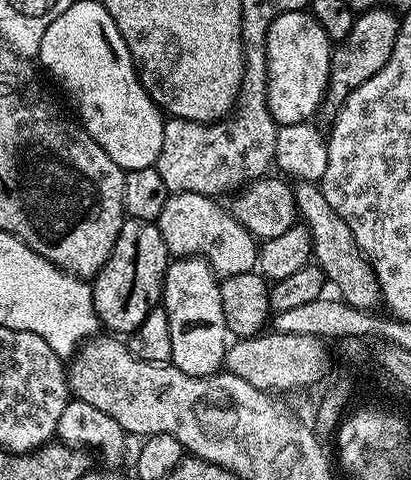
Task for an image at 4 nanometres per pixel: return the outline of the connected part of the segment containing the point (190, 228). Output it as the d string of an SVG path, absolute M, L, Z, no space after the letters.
M194 192L181 194L169 193L162 212L155 220L156 227L162 232L162 240L166 240L169 255L176 258L204 258L210 268L221 279L238 276L242 272L252 270L257 265L257 239L224 207L219 206L215 197Z

